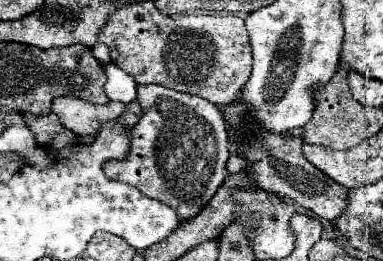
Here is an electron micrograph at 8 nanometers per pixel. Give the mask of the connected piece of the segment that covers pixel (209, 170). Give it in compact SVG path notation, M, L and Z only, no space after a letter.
M157 84L137 86L137 102L143 108L143 114L131 134L133 136L131 152L119 164L107 162L103 168L105 174L111 180L129 182L131 186L139 188L143 194L149 194L149 198L169 204L171 208L179 212L183 220L197 216L227 178L225 162L229 158L229 134L227 134L225 120L223 120L223 112L215 104L199 96L181 94L177 90L157 86Z

